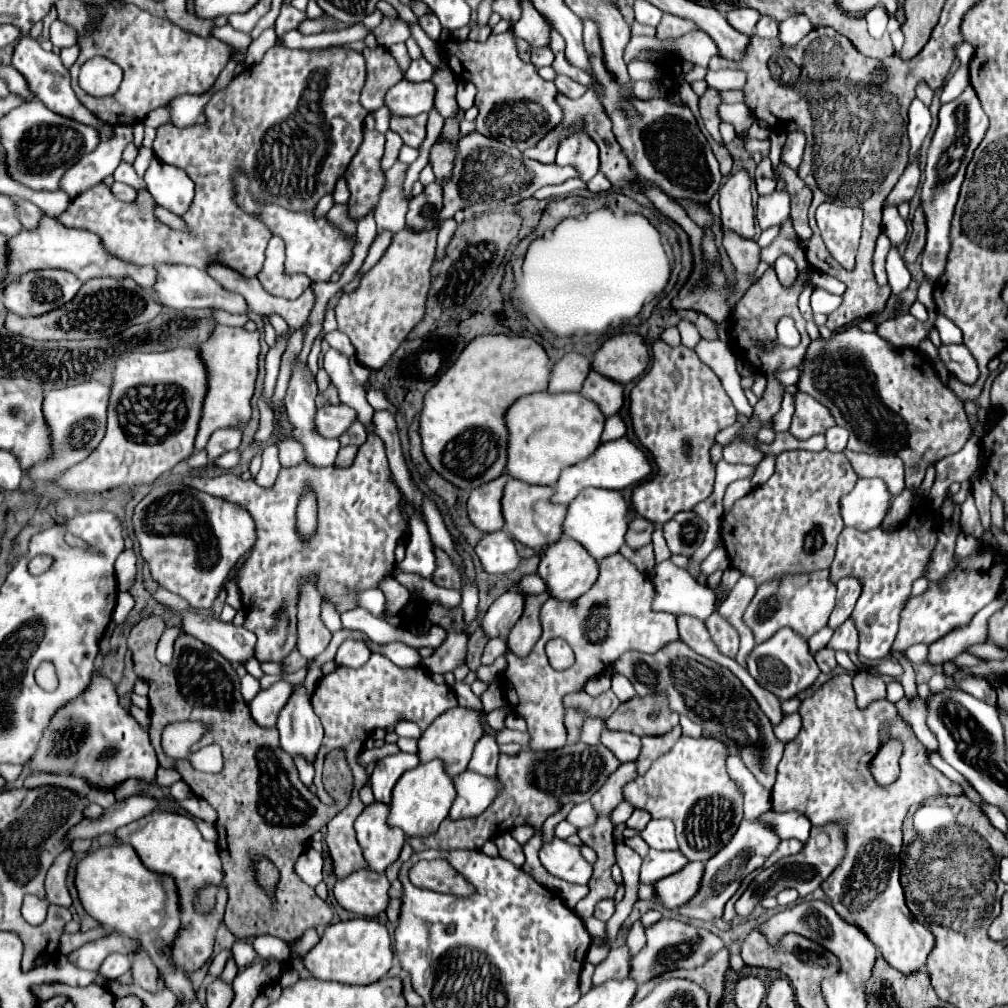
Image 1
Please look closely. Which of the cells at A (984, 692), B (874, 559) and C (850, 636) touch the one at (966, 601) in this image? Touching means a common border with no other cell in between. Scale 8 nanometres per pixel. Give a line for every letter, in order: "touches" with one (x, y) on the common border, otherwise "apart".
A: apart
B: touches (898, 623)
C: apart

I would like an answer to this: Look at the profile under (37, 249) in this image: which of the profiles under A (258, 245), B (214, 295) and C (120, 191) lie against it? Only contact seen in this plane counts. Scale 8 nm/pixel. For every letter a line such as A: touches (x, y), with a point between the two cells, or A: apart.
A: touches (103, 244)
B: touches (155, 276)
C: apart

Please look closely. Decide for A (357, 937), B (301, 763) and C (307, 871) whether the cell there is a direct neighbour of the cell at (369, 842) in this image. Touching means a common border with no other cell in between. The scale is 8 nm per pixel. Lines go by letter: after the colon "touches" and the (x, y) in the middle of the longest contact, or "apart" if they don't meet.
A: apart
B: apart
C: apart

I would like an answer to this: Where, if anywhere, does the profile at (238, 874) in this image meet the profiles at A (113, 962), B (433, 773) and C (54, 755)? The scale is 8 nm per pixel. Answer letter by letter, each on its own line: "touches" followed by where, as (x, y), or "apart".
A: apart
B: apart
C: touches (153, 748)

